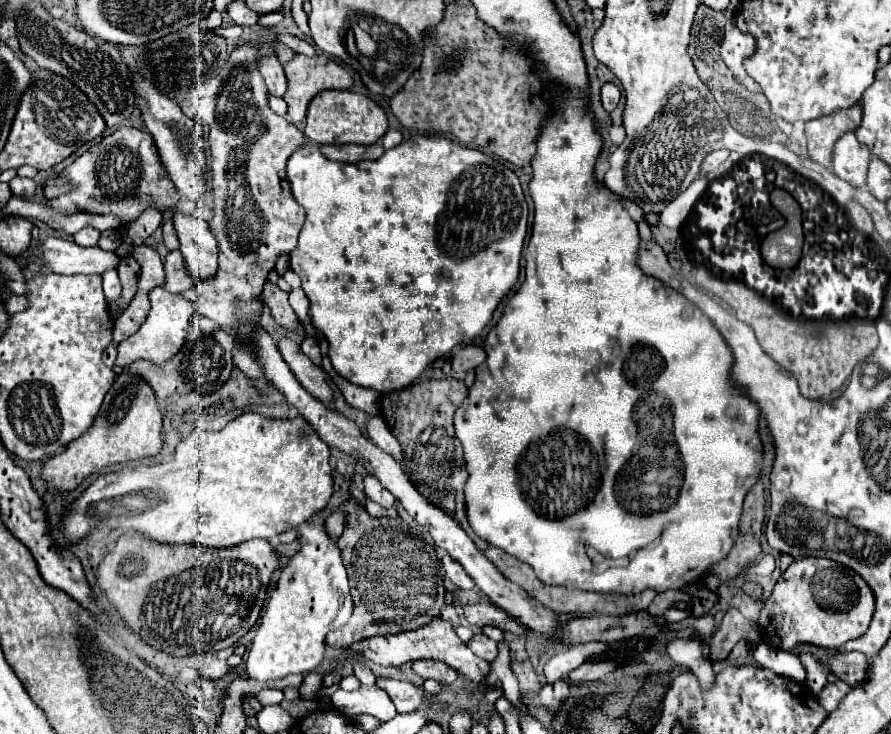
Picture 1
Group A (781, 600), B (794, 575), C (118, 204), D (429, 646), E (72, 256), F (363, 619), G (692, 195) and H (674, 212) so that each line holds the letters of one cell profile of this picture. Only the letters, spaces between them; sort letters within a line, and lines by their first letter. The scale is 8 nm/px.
A B
C
D
E
F
G H

